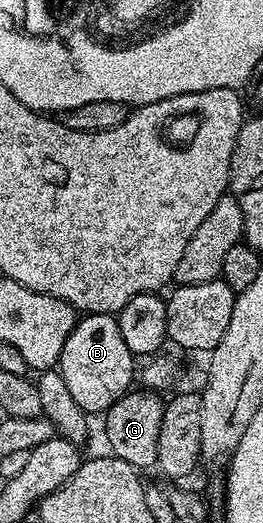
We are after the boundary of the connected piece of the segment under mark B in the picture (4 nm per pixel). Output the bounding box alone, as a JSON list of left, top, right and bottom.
[58,314,138,417]

